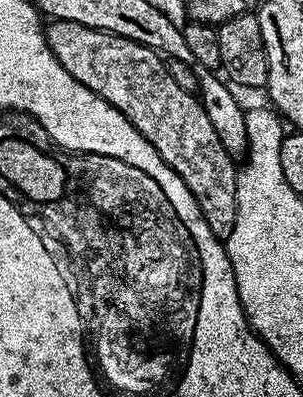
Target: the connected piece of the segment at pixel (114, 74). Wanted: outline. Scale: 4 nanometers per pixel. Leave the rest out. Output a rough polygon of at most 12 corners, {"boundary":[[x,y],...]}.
{"boundary":[[50,20],[56,62],[120,110],[188,186],[208,230],[236,226],[239,169],[166,60]]}

